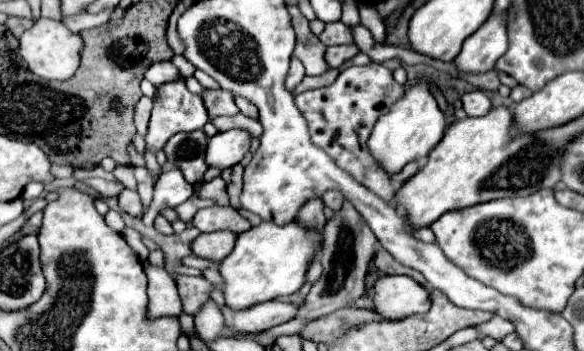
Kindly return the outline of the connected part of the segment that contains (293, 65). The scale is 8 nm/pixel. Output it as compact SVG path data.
M292 58L292 62L290 62L290 72L288 72L288 76L286 76L286 88L292 92L292 90L302 82L302 78L304 78L304 66L300 64L300 60Z

